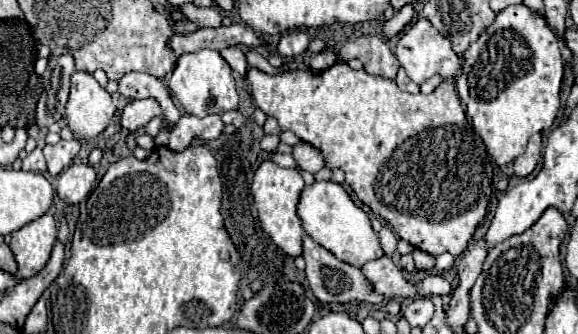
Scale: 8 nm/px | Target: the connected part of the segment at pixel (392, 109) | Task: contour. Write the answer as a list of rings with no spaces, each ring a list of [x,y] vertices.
[[[346,62],[334,64],[312,76],[310,70],[268,76],[256,68],[246,76],[256,106],[280,122],[282,130],[292,130],[302,142],[312,144],[324,156],[328,168],[342,168],[346,182],[370,210],[390,224],[396,234],[414,248],[432,256],[450,252],[458,256],[466,250],[478,224],[486,216],[492,194],[492,164],[482,140],[466,120],[466,112],[456,92],[454,80],[444,80],[432,94],[402,92],[394,80],[352,70]]]

